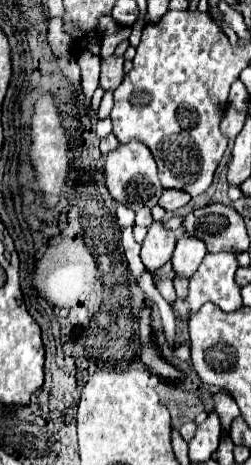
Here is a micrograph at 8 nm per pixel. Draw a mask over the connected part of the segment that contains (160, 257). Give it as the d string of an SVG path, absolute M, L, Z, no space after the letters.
M153 222L149 226L145 242L141 244L141 260L145 270L155 272L163 264L167 264L175 250L175 242L177 242L175 232L165 230L163 222Z

